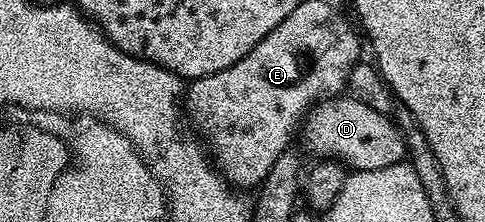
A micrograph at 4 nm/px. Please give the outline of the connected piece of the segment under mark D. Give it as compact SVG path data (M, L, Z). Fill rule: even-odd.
M332 96L316 102L301 123L301 138L319 160L334 160L352 171L389 168L407 158L405 136L388 115L350 96Z

